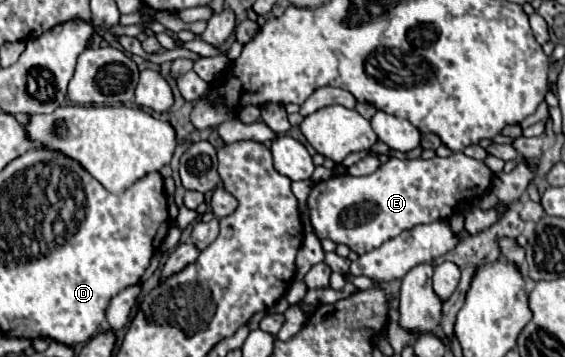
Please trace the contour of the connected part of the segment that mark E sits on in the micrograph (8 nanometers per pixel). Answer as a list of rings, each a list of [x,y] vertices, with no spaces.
[[[452,153],[450,157],[432,157],[432,159],[396,159],[390,157],[384,165],[378,167],[372,175],[352,177],[352,175],[334,175],[326,181],[314,183],[308,195],[308,217],[320,239],[332,239],[334,243],[348,245],[354,253],[364,255],[366,251],[380,247],[384,239],[396,237],[400,231],[406,231],[420,223],[432,223],[440,219],[450,219],[458,205],[464,201],[472,201],[488,193],[492,187],[492,171],[484,165],[484,161],[466,157],[464,153]]]

